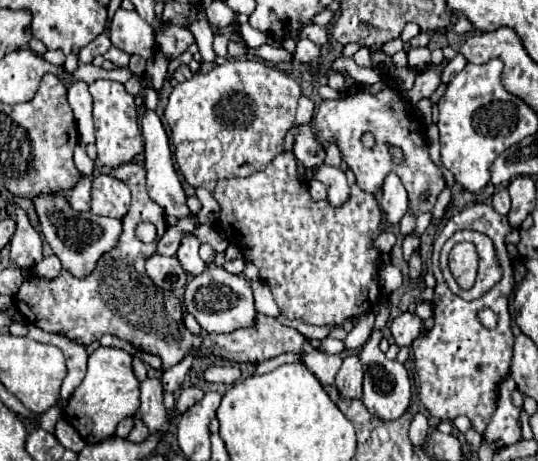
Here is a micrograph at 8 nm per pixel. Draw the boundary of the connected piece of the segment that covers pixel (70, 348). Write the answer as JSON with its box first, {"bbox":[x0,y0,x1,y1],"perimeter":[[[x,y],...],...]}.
{"bbox":[27,326,87,398],"perimeter":[[[29,326],[29,334],[27,338],[35,340],[35,342],[43,342],[43,344],[53,344],[57,346],[65,358],[67,358],[67,376],[63,380],[63,386],[61,386],[61,398],[69,398],[75,388],[81,384],[83,376],[85,376],[85,370],[87,370],[87,352],[85,352],[85,346],[83,344],[77,344],[61,334],[51,334],[51,332],[45,332],[37,326]]]}

